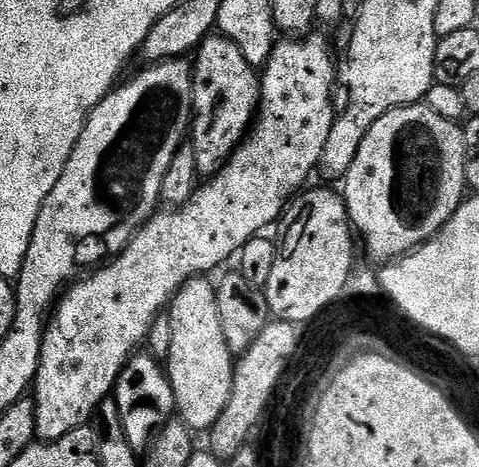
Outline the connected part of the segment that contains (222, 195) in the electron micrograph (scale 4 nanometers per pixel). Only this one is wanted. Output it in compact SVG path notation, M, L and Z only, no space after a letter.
M316 32L308 33L306 36L300 37L298 40L287 40L291 42L276 41L275 46L271 49L271 55L267 61L267 65L262 67L261 81L259 84L259 109L257 117L254 119L253 125L250 127L249 133L244 137L243 141L235 147L235 151L231 157L206 179L204 184L196 185L195 190L191 193L183 206L167 208L162 212L156 212L151 218L143 223L135 232L134 238L121 251L120 254L114 255L110 259L111 262L100 265L94 271L92 278L84 277L82 280L76 281L74 284L66 287L65 293L60 297L57 305L53 310L53 317L48 321L43 331L43 343L41 344L39 367L37 368L37 376L33 383L33 397L35 400L35 436L38 441L52 442L53 440L61 440L61 436L65 436L69 432L73 432L73 428L81 428L88 425L94 419L95 410L101 404L101 400L112 397L115 389L115 381L121 372L121 368L125 368L125 364L131 359L132 354L136 353L146 343L147 333L153 324L156 316L164 313L168 309L169 303L190 278L206 275L207 270L215 270L222 264L226 258L234 259L238 255L239 250L247 243L250 238L262 235L263 230L270 222L275 222L286 211L290 201L296 194L304 189L306 180L310 174L316 173L319 161L321 160L321 152L325 152L325 140L329 140L329 132L333 128L337 117L336 107L331 107L331 93L335 90L335 58L331 55L331 46Z

